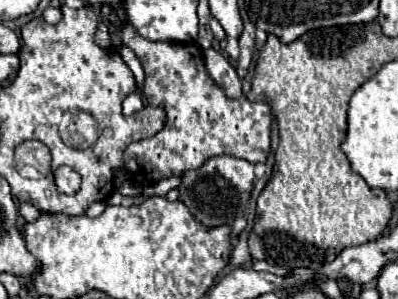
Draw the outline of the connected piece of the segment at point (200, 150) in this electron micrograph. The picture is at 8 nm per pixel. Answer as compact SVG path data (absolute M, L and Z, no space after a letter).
M125 23L121 39L125 45L129 45L145 71L145 85L143 85L143 95L147 99L149 105L153 107L161 107L167 115L167 121L163 125L163 129L153 135L151 139L141 139L135 145L129 145L125 149L125 169L127 175L139 183L139 185L153 185L159 179L171 177L171 175L181 175L185 169L197 169L201 167L209 157L215 155L233 155L251 163L265 163L269 147L271 147L271 107L267 103L253 103L247 97L239 97L239 99L227 99L223 89L219 85L215 85L205 71L205 63L203 63L203 51L199 49L199 45L189 43L189 45L177 45L177 43L153 43L153 41L145 41L145 37L141 37L129 23Z

